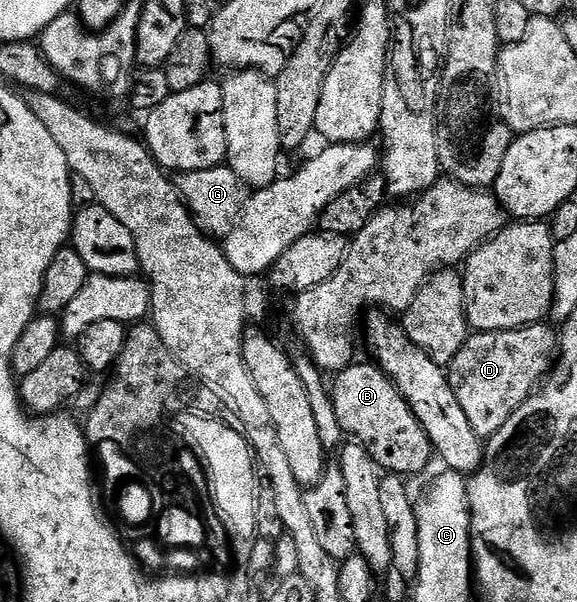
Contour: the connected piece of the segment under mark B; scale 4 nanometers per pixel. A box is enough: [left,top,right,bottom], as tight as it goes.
[330,361,433,476]

